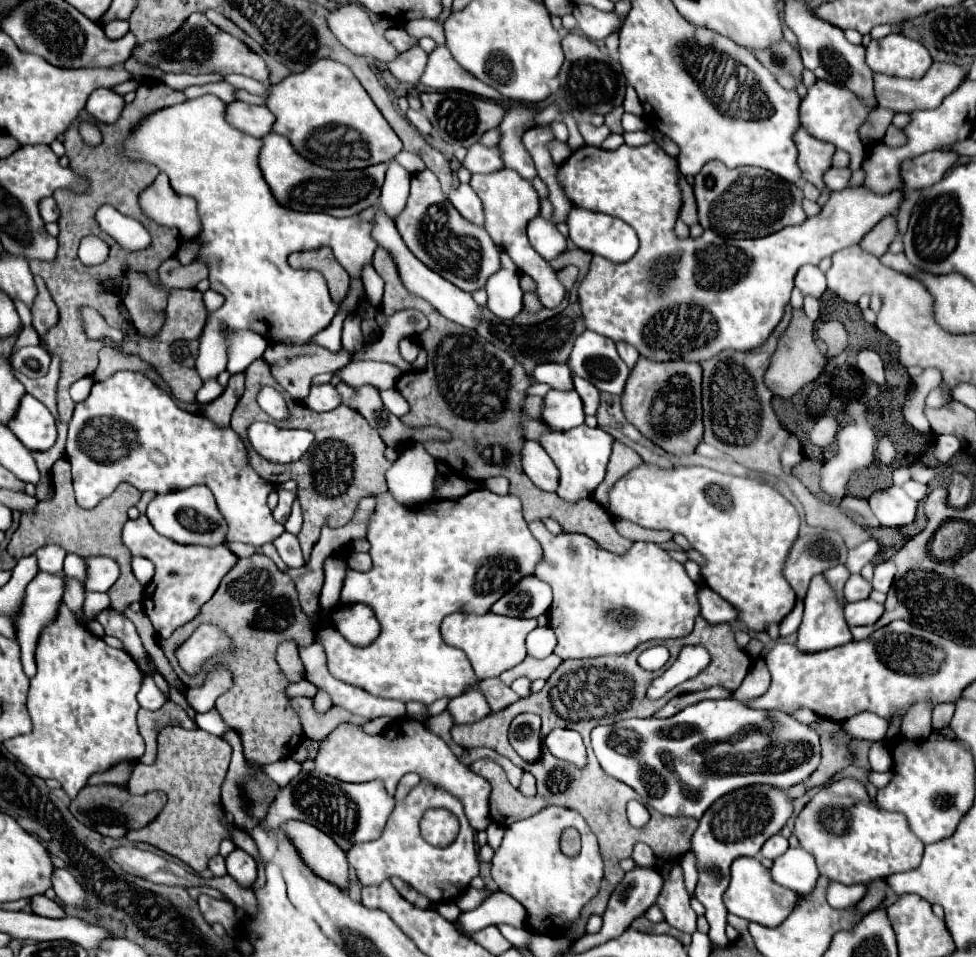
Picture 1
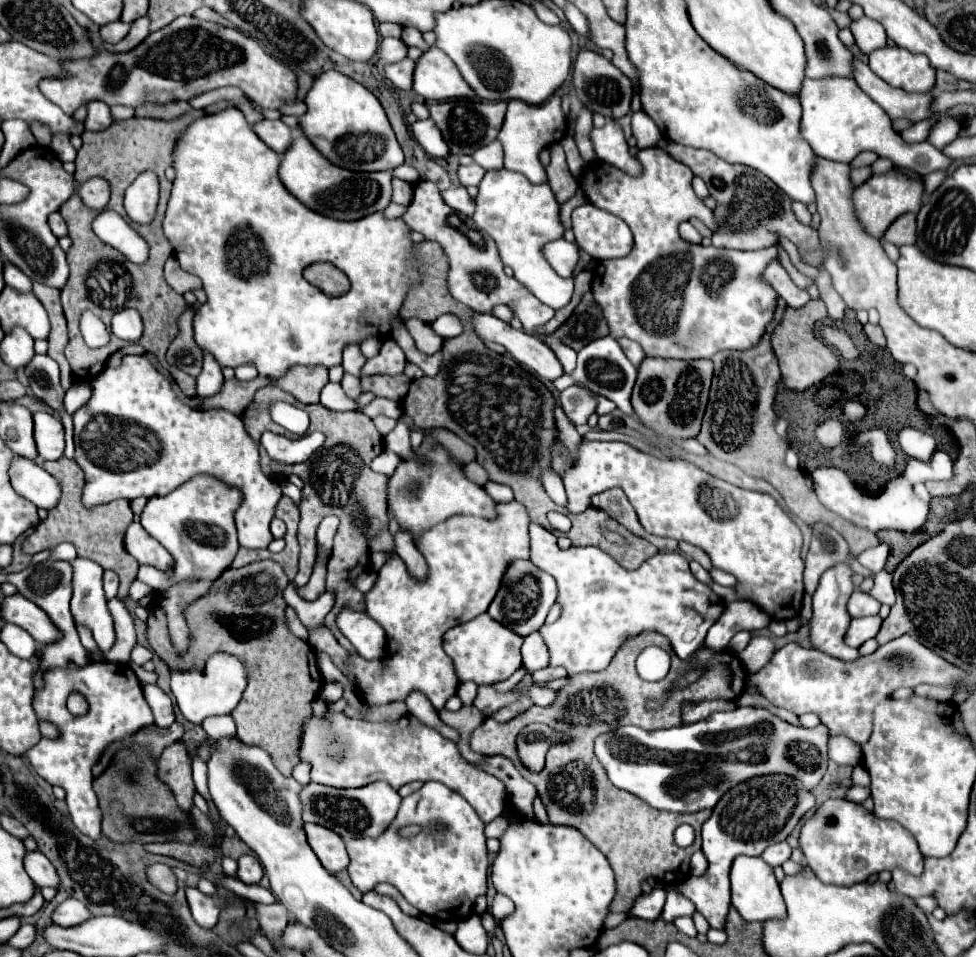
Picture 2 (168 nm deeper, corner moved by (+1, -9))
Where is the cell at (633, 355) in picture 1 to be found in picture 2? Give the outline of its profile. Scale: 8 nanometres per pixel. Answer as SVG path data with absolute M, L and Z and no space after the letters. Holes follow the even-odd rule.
M620 338L618 342L620 342L624 354L630 358L630 362L634 362L634 366L640 366L640 362L644 360L644 352L642 352L642 348L640 348L636 342L628 340L628 338Z

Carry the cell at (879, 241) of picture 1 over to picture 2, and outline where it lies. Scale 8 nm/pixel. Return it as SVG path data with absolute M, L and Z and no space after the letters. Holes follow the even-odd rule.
M908 212L902 214L898 220L894 220L894 224L884 232L884 240L894 246L914 244L914 232L916 232L916 214Z

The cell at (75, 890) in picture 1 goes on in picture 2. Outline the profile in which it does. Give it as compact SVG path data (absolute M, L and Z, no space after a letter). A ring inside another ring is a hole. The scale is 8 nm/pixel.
M28 852L24 858L24 868L38 888L58 888L58 872L42 852Z

